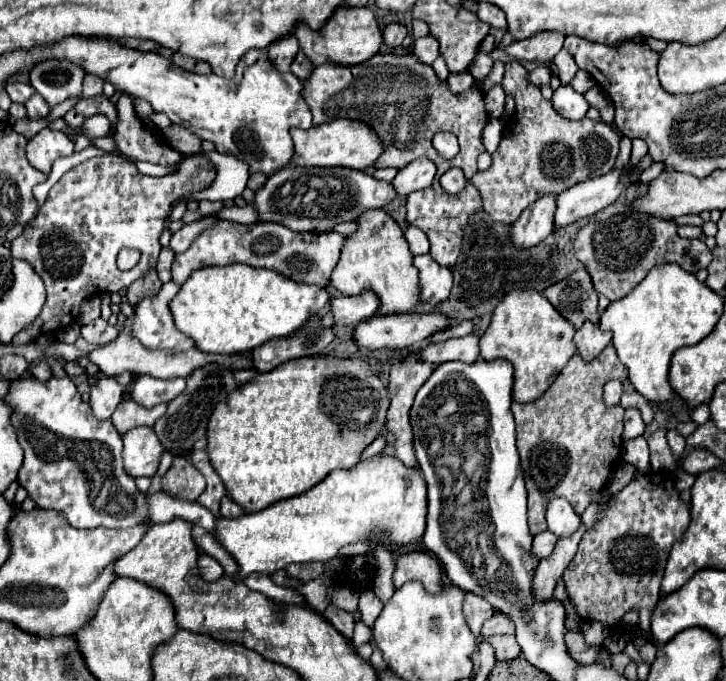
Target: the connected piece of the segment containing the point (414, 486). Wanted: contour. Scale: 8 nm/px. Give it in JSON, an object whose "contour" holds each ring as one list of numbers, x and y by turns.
{"contour":[[375,455,367,461,361,461,359,465,351,467,349,471,343,471,343,469,335,469,323,483,315,485,313,489,309,489,307,493,301,493,301,495,295,495,295,497,289,497,287,501,279,501,275,505,269,505,257,513,243,513,241,517,231,517,231,519,225,519,225,517,219,517,215,519,215,539,217,543,221,543,229,555,235,559,235,563,239,565,239,573,235,577,235,581,241,581,245,577,249,577,251,573,265,573,265,575,273,575,275,571,287,567,289,563,307,563,307,561,329,561,333,557,337,557,339,549,345,547,347,543,359,543,363,537,379,537,379,539,387,539,391,545,409,545,409,543,417,543,423,533,425,533,425,515,427,515,427,487,423,485,423,475,419,473,419,469,407,469,401,461,397,461,395,457,381,457,381,455]]}

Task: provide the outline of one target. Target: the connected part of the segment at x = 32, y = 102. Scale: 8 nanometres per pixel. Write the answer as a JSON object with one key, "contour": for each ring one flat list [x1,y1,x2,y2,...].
{"contour":[[39,93,31,95,31,99,25,103,25,107,27,107,29,119,41,119,49,113,49,105,43,101,43,97,39,97]]}

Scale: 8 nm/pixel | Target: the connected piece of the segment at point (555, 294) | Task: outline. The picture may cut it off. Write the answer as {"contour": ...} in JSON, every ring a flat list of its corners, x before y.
{"contour":[[585,269,559,281,557,285,547,287,543,295,565,319,575,325,575,329,579,329,585,321,599,323,599,295,595,293,593,281]]}

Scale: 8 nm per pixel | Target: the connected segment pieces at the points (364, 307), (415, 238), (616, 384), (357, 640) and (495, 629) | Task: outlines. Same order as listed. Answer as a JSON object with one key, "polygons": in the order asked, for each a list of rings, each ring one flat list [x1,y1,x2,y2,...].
{"polygons":[[[363,291,353,297,333,297,331,301,331,311,335,315,337,325,351,325,365,321,373,315,379,313,379,297,373,291]],[[409,225,405,229,405,239,409,243,409,251,413,255,423,255,423,253,429,253,429,241,427,241,427,235,415,227,415,225]],[[611,380,604,386,603,398,609,405,615,405,620,402,621,395,623,394,623,384,618,380]],[[359,621,357,625,355,625,355,635,353,635,353,645,355,647,359,647,359,645,363,645,363,643,367,643,369,641,369,637,371,637,371,629,363,623,363,621]],[[495,613,491,619,487,619,483,623,479,639,487,639,487,637,493,637,493,635,513,635,513,633,515,633,515,625,507,619,507,615]]]}

